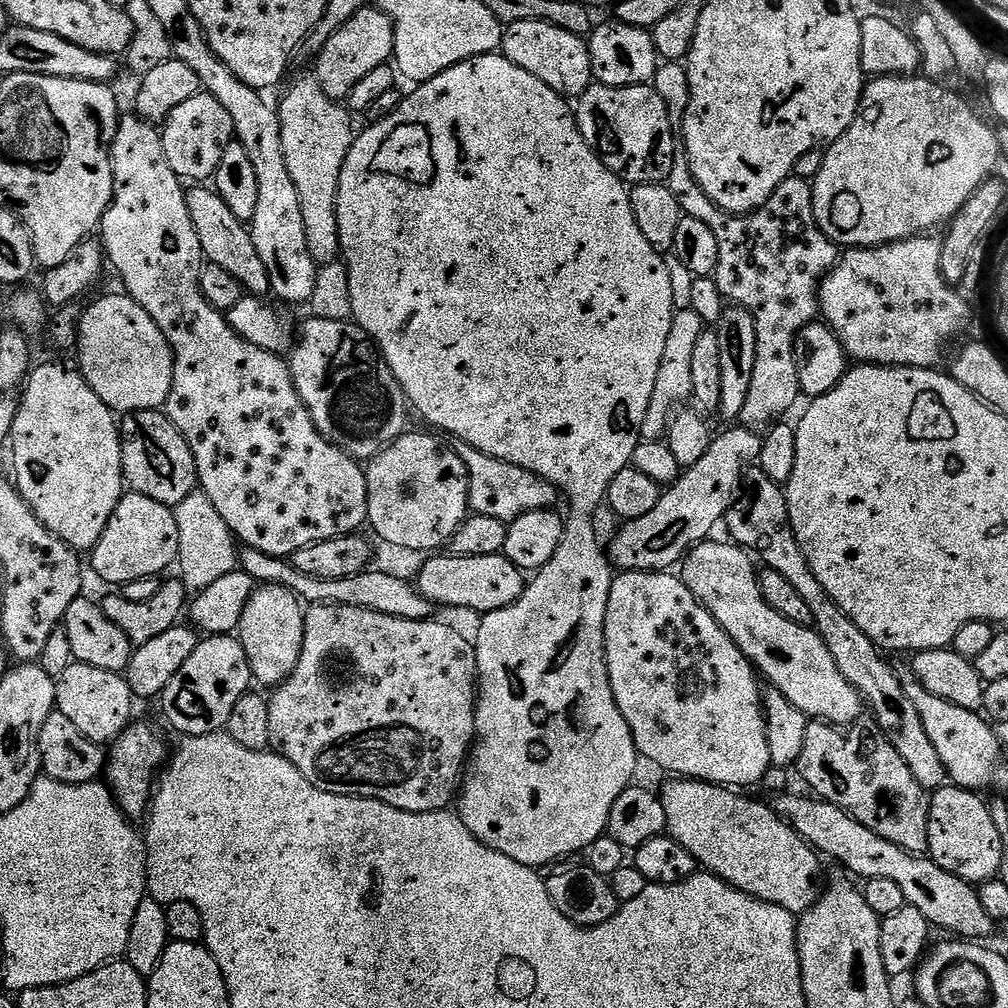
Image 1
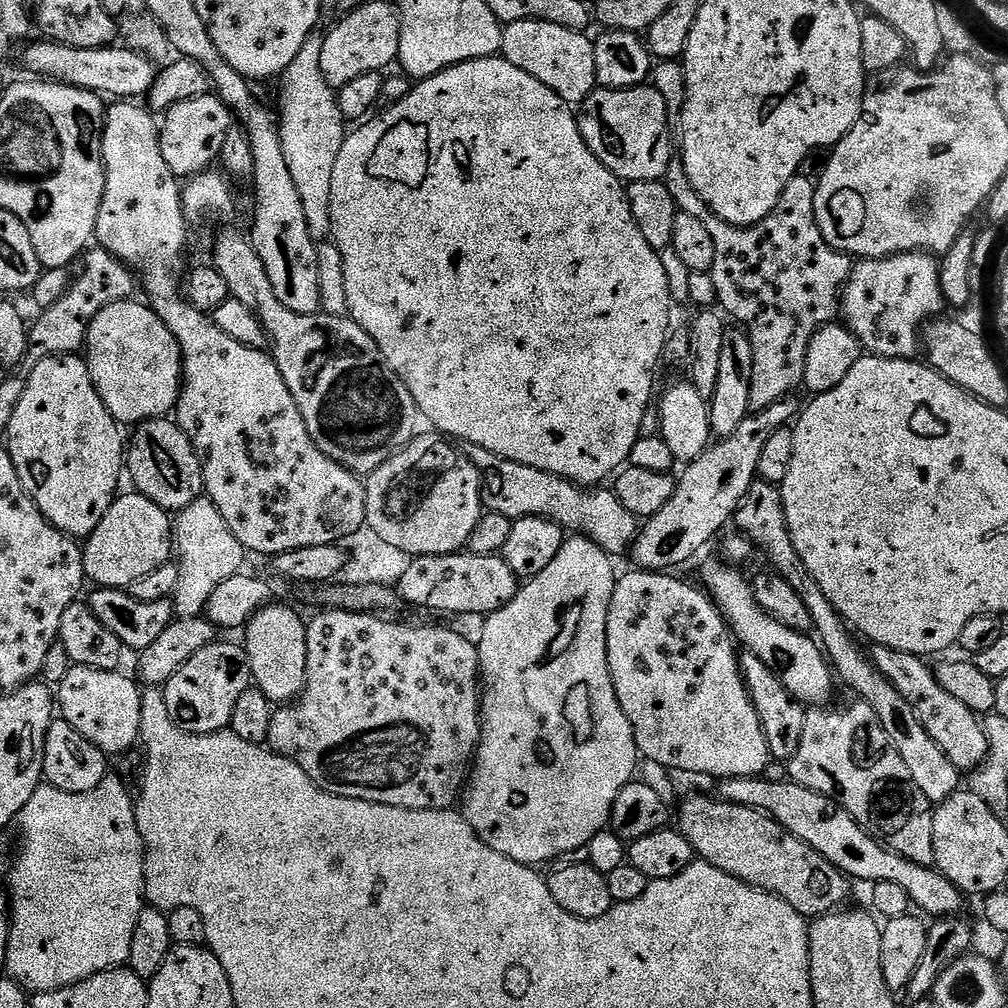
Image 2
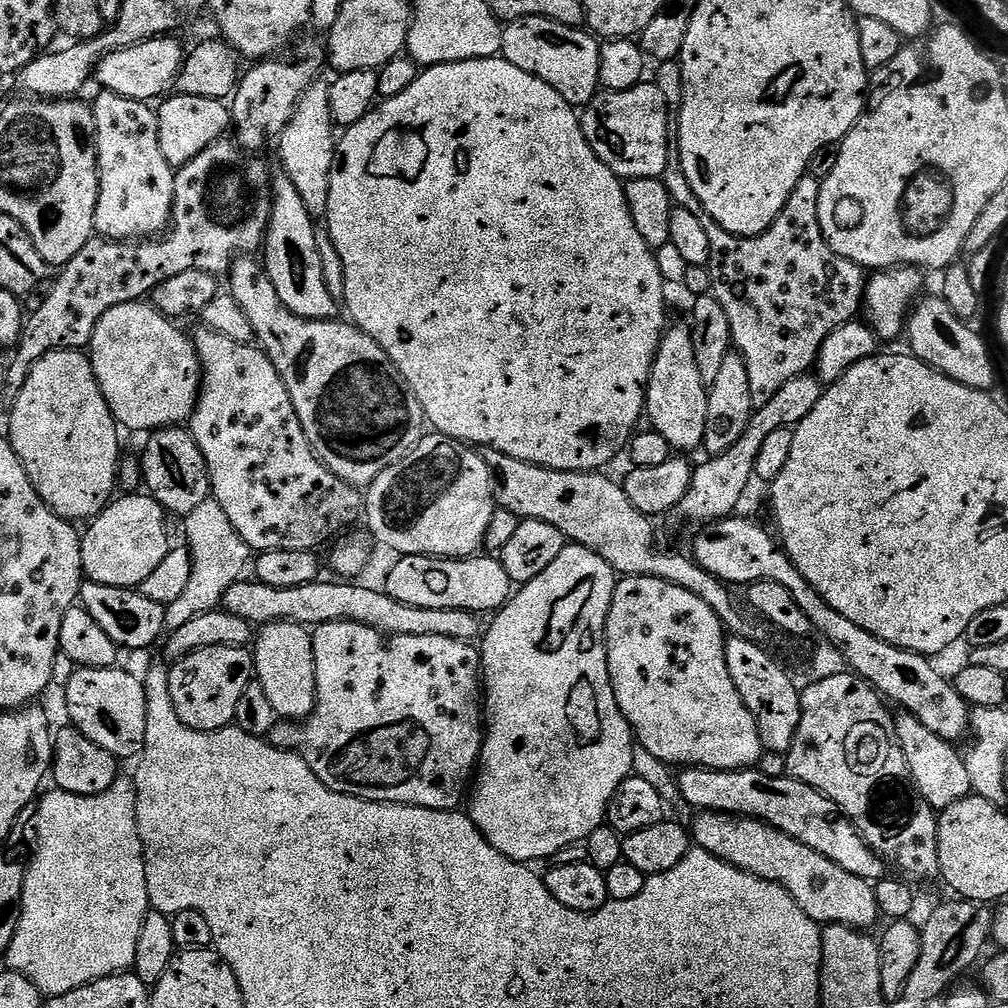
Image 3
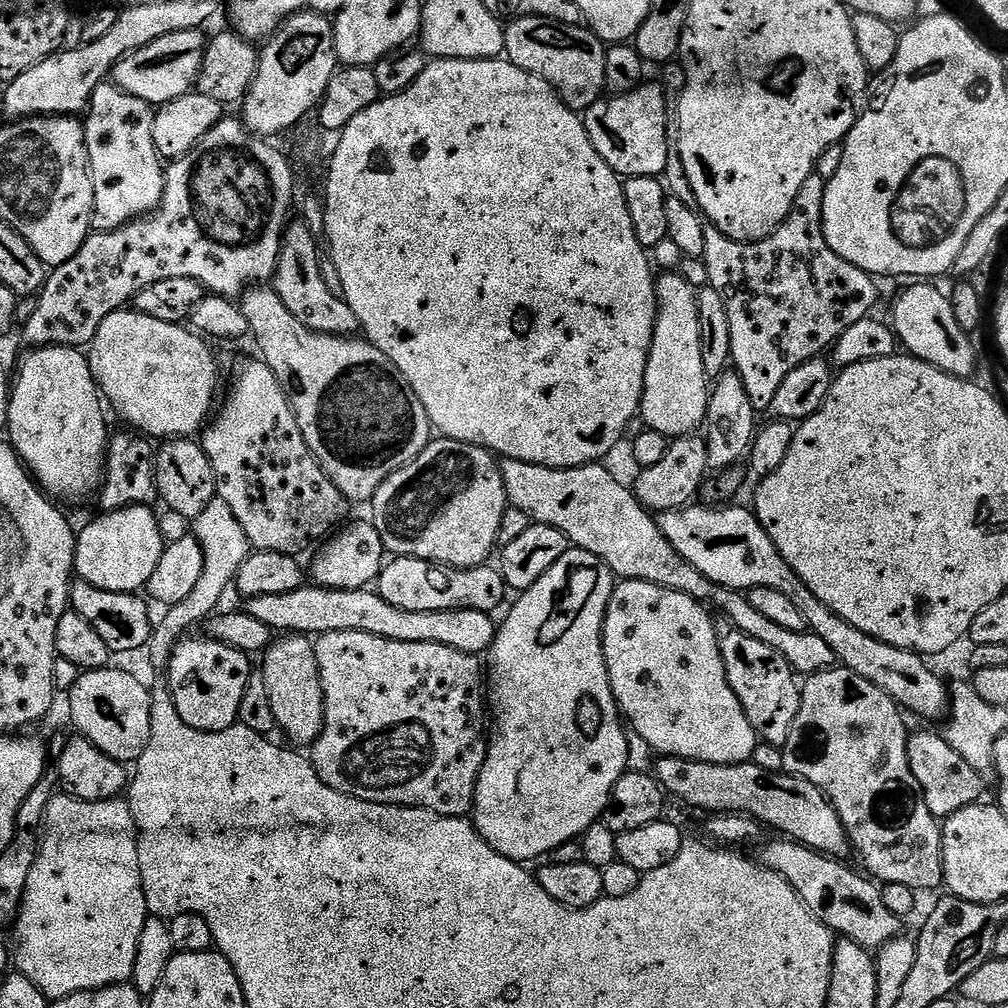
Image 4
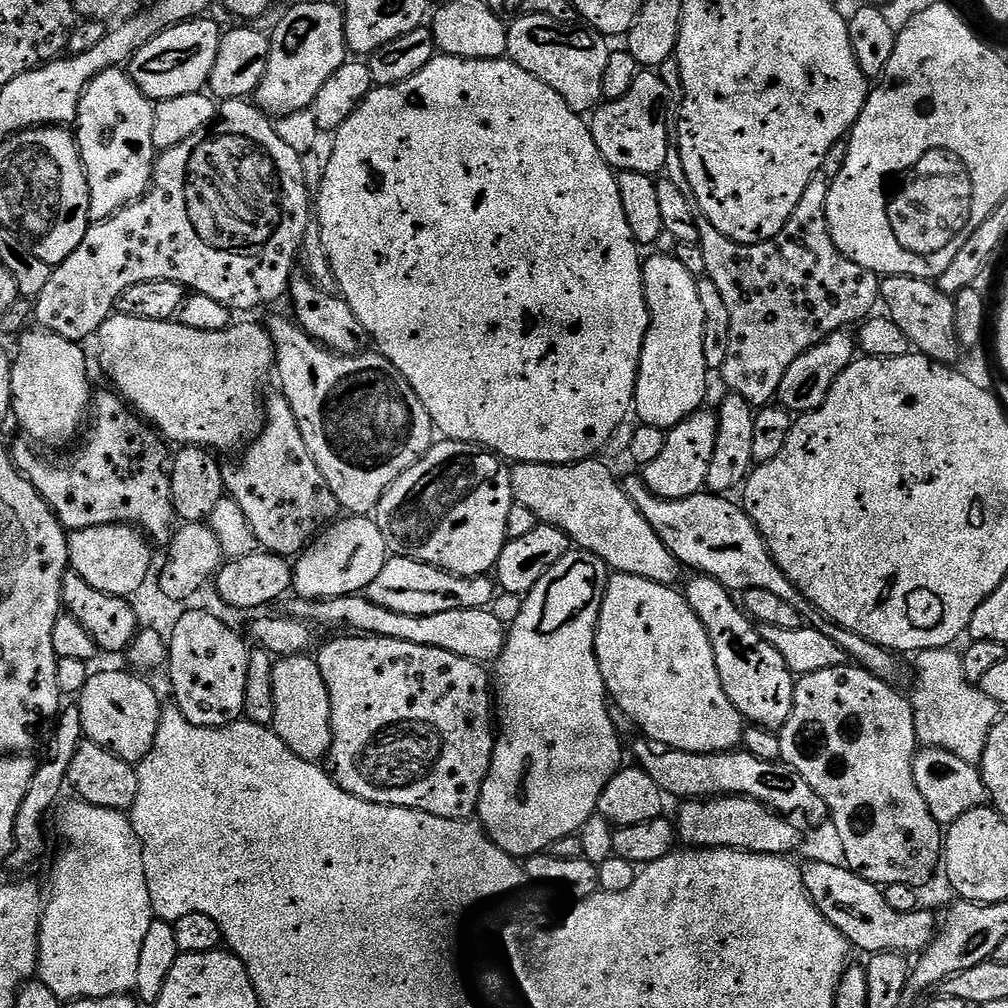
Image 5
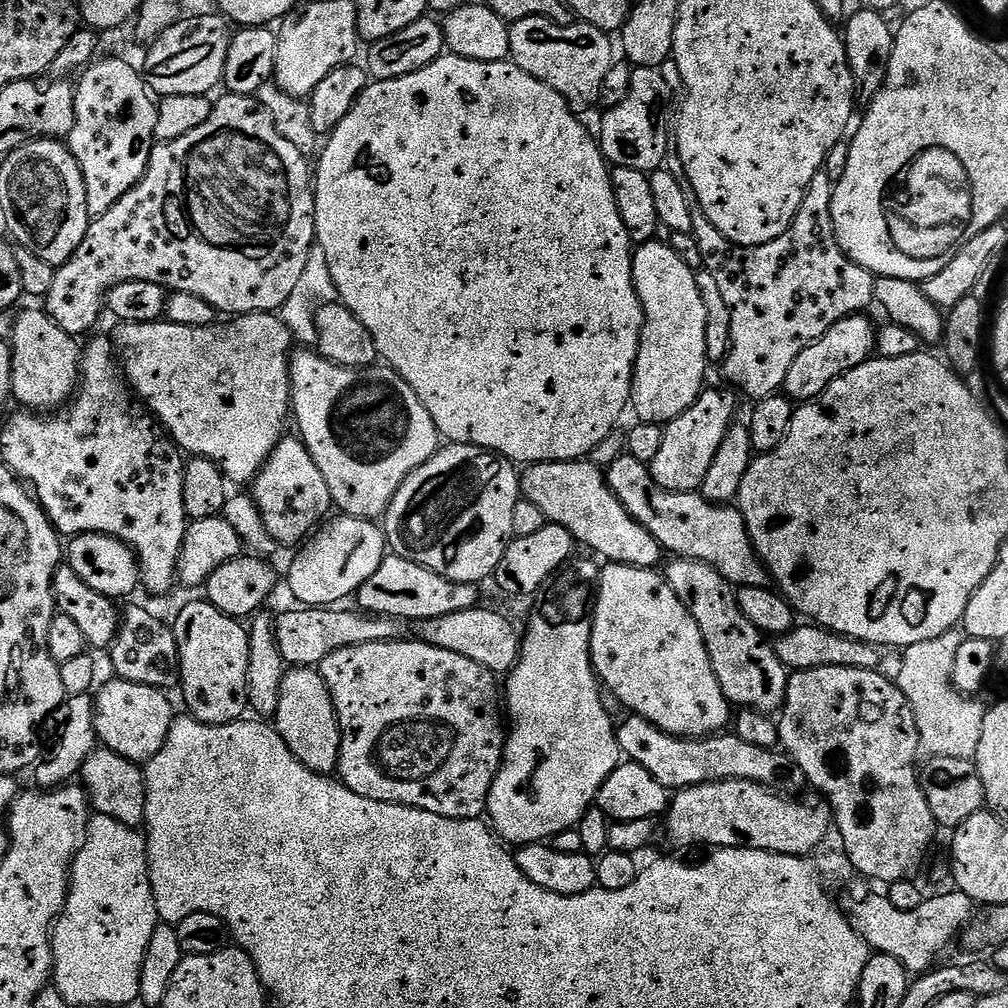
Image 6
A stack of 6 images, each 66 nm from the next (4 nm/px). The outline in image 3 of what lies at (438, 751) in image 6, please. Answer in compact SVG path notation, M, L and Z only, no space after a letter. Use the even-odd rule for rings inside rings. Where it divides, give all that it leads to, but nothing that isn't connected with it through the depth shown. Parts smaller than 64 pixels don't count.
M348 620L330 621L329 624L316 626L312 632L312 645L314 646L314 670L316 671L316 705L307 720L303 722L277 722L272 727L270 737L272 745L286 752L299 752L306 766L310 766L310 770L314 770L316 777L335 792L383 804L409 804L443 812L459 809L460 799L463 796L465 799L470 788L469 781L473 779L477 771L480 748L484 745L482 665L477 645L467 640L455 640L454 637L385 635L378 629Z

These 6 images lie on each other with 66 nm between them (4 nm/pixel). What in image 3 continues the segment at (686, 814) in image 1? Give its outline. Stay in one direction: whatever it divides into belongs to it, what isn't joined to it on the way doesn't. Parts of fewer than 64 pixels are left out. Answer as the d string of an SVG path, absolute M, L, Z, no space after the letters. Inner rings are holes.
M700 812L697 817L690 824L690 836L695 847L714 854L714 858L722 858L738 870L746 870L758 878L782 886L817 924L846 924L850 928L868 930L875 920L881 919L876 889L869 881L846 874L842 866L818 854L818 850L810 850L810 846L790 838L790 834L782 834L782 830L760 820L751 820L749 816Z

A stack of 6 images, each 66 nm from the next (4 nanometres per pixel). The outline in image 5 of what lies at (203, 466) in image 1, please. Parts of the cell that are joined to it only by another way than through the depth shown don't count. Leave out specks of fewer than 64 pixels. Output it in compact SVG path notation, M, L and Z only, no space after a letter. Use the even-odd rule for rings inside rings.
M123 67L106 70L88 84L78 106L74 135L88 179L90 221L109 220L151 189L158 155L154 146L154 104ZM283 394L266 400L262 427L242 455L233 468L224 468L227 495L242 506L242 514L246 514L246 522L250 522L250 530L254 530L263 551L285 558L300 556L341 515L342 509L310 450L306 450L294 410L290 410Z

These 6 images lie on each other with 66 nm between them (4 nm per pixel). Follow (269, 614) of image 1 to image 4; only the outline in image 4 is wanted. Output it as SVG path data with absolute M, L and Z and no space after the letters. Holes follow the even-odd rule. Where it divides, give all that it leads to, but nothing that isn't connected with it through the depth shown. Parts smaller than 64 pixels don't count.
M284 634L273 639L262 659L262 671L266 678L266 690L270 693L276 728L284 731L293 740L293 745L315 744L324 729L324 691L315 643L307 635Z

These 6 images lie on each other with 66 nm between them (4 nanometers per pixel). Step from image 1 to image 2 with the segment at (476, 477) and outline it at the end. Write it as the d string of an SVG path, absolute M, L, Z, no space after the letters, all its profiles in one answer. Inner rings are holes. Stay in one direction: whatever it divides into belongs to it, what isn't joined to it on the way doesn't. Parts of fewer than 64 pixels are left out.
M464 444L462 451L470 458L470 462L474 462L474 466L480 472L480 481L484 487L484 506L487 511L502 514L513 522L527 516L541 516L547 520L553 520L569 533L586 536L589 540L593 540L601 550L613 558L619 558L623 552L625 555L636 541L638 518L630 514L630 510L626 510L622 502L618 502L615 491L608 489L607 492L607 487L604 486L589 490L579 484L572 484L569 480L563 480L561 476L550 474L546 470L534 470L534 466L522 466L522 462L510 462L498 454L490 454L490 450L482 450L482 446Z

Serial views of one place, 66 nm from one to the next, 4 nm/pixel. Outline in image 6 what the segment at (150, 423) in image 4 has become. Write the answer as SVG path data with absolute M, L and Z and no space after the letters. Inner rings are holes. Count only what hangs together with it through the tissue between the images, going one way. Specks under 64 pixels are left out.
M251 312L245 316L232 316L231 318L225 320L228 321L226 321L224 325L222 325L223 323L217 322L215 324L207 324L206 326L178 326L177 324L170 324L167 322L157 322L154 324L120 324L119 327L117 327L118 330L116 332L116 336L114 335L114 347L116 349L116 355L119 363L122 365L123 375L126 377L132 391L136 393L137 397L139 397L141 401L143 401L146 405L147 411L151 413L157 421L159 421L164 431L176 441L177 448L183 450L185 453L192 452L188 454L191 454L193 457L213 460L231 483L233 480L236 484L245 483L244 485L247 485L249 482L255 480L258 473L262 470L262 466L270 458L270 454L274 450L274 446L278 446L278 442L284 439L286 435L286 429L284 429L284 427L286 427L287 424L290 424L290 413L292 411L292 366L290 361L294 355L294 341L291 330L289 330L288 327L280 321L279 315L271 312Z

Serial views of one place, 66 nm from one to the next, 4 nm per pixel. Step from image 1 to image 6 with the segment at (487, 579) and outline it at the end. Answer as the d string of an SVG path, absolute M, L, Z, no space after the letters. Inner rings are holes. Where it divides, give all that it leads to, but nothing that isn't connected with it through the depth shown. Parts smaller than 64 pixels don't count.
M388 554L378 570L359 588L358 599L359 607L365 613L395 618L401 622L421 622L477 607L481 603L480 590L477 585L450 582L434 574L434 570L426 570L406 558Z

